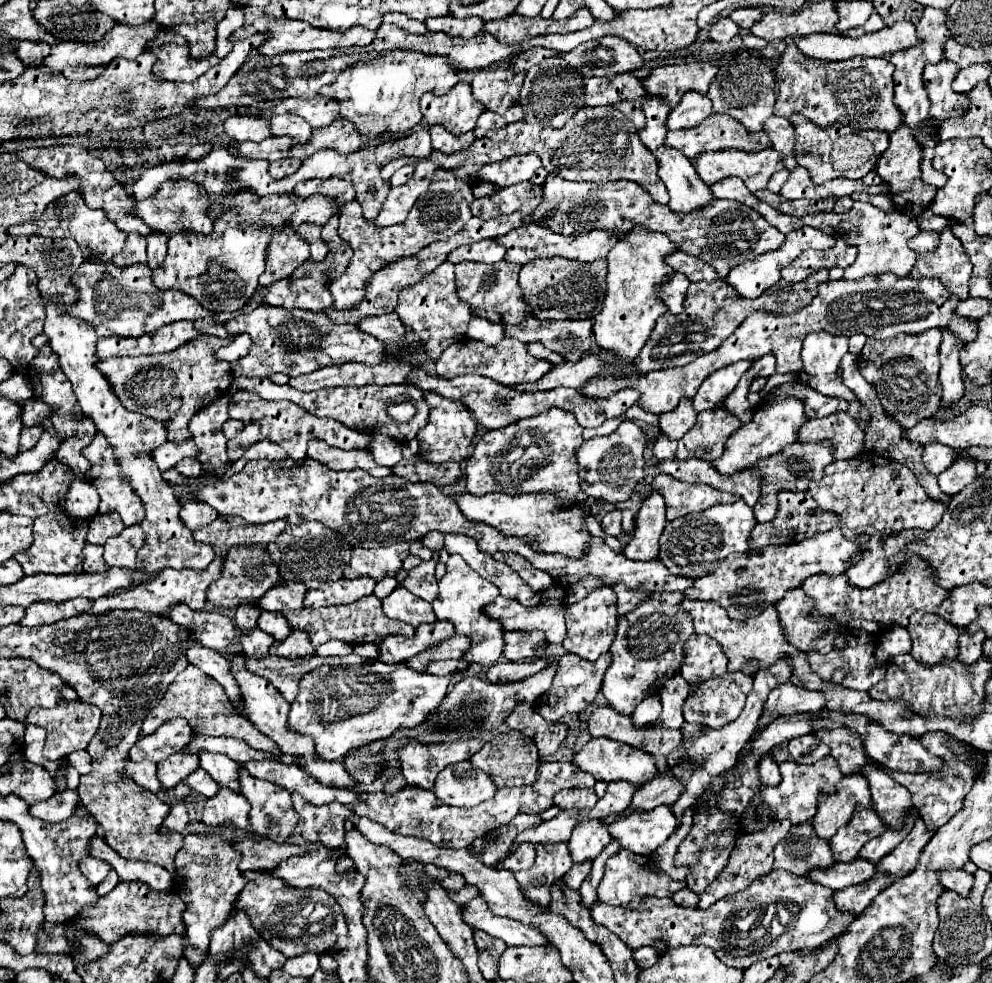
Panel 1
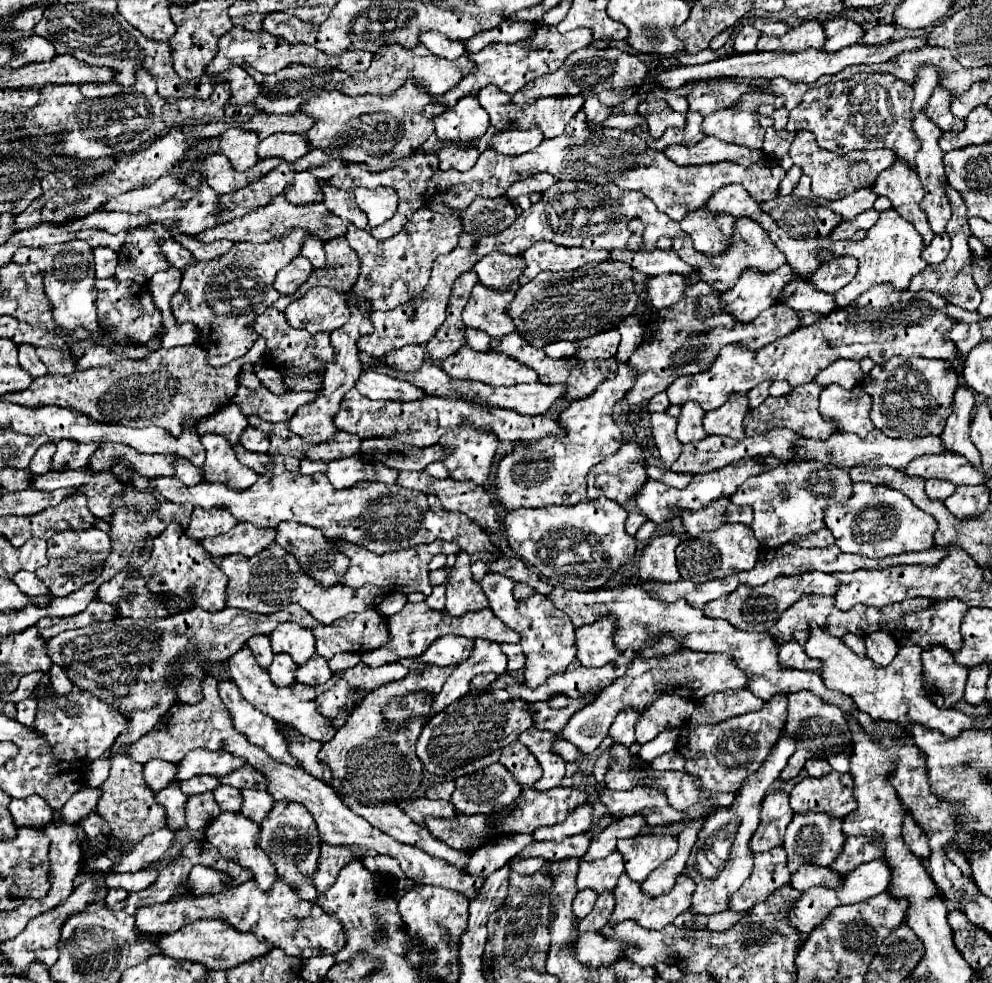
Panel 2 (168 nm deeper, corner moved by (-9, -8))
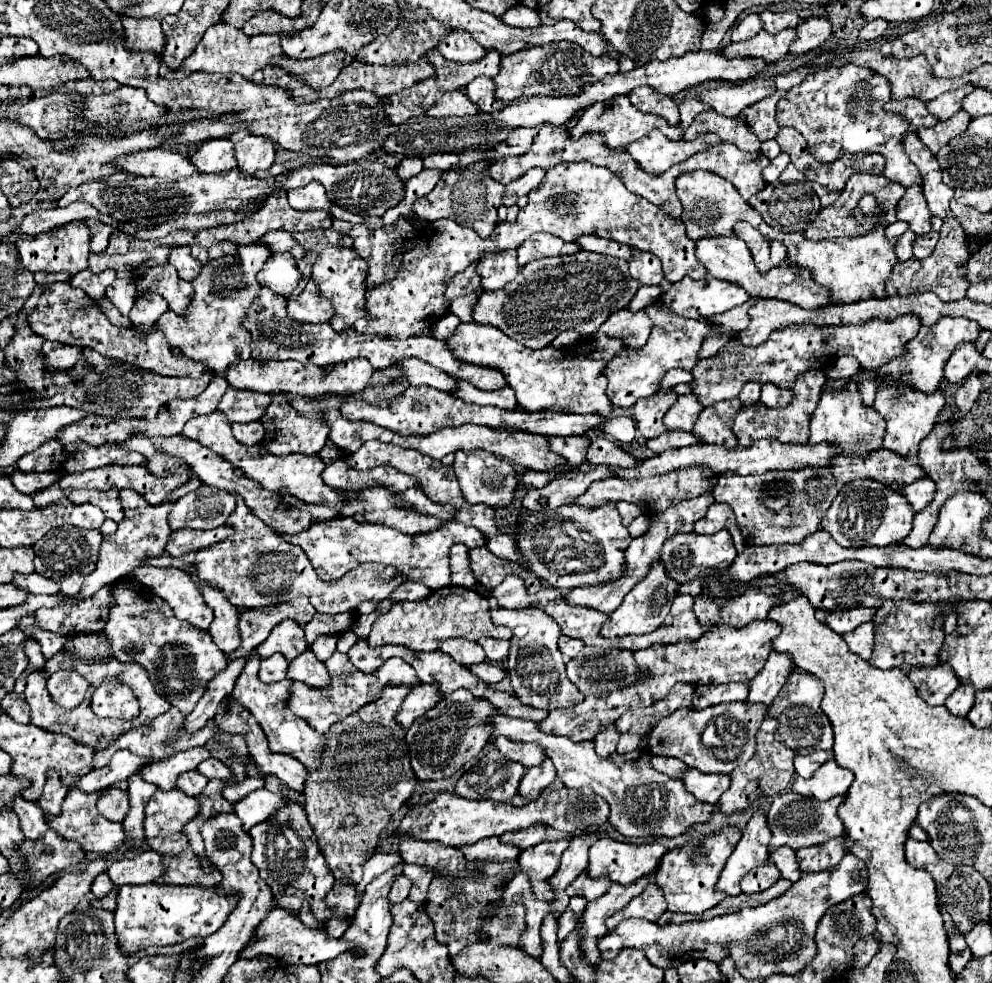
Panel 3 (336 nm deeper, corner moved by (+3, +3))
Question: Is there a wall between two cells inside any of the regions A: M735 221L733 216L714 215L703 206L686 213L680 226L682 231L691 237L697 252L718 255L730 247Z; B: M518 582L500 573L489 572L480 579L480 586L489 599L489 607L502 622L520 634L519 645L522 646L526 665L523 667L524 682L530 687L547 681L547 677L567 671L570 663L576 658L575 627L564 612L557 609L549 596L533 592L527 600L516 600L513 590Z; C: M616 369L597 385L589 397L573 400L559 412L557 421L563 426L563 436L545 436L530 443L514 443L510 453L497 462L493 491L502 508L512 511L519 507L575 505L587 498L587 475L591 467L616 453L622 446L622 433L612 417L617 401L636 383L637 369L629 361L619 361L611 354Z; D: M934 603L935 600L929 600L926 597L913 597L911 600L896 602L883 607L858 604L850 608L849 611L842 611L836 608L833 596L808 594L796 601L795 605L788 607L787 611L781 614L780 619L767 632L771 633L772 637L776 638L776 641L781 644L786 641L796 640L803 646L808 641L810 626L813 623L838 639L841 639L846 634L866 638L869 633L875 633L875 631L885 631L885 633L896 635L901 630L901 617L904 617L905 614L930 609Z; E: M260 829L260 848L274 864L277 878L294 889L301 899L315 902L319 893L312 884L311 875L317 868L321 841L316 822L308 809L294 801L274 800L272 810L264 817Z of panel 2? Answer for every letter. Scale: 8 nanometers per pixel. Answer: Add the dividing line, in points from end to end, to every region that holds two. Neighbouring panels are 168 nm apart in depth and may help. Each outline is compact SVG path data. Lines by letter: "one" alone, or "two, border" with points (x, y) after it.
A: one
B: one
C: one
D: one
E: one

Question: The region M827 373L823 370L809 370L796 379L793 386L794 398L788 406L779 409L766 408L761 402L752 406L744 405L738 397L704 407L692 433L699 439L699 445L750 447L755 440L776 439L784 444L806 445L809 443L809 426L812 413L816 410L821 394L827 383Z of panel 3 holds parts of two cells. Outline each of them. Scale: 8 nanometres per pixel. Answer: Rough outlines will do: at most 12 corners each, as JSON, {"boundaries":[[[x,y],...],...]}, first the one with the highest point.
{"boundaries":[[[825,371],[796,379],[788,406],[744,405],[733,422],[738,445],[776,439],[808,444]],[[738,397],[704,407],[691,434],[699,445],[734,448]]]}

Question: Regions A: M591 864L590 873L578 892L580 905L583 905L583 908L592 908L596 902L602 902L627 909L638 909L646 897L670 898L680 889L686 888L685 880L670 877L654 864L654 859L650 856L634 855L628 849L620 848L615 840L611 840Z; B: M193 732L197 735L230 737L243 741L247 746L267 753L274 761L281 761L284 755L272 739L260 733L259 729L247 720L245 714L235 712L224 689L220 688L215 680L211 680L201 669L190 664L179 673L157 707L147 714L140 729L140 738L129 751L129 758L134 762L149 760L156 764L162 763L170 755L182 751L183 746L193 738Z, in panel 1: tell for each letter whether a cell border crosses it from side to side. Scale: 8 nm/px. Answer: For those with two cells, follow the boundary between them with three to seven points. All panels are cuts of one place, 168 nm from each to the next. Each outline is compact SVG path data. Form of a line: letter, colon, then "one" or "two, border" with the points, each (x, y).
A: two, border (619, 847), (605, 861), (602, 879), (596, 888), (598, 901)
B: two, border (192, 732), (190, 726), (179, 716), (166, 721), (155, 732), (140, 737)

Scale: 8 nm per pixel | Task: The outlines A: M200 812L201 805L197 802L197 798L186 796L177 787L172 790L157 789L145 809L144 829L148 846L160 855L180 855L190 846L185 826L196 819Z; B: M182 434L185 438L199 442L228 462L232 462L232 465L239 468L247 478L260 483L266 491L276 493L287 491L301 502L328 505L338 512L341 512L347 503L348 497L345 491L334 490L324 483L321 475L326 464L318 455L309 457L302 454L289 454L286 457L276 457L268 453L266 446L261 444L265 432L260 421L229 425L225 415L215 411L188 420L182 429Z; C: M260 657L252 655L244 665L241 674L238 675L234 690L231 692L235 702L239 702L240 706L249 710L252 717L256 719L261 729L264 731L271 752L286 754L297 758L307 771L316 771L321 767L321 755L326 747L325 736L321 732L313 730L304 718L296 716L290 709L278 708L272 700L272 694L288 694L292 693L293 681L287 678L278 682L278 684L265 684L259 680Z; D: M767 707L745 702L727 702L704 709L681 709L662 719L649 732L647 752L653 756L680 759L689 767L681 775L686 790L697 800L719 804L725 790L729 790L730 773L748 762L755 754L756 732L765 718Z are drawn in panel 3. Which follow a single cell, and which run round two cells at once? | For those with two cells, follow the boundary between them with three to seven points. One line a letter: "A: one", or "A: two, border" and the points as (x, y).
A: one
B: two, border (231, 425), (231, 433), (241, 443), (247, 445), (261, 444)
C: one
D: two, border (689, 768), (695, 768), (703, 773), (727, 773), (729, 775)

